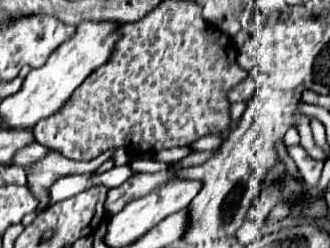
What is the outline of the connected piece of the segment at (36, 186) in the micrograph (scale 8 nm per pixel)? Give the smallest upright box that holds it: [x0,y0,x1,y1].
[22,150,115,226]

